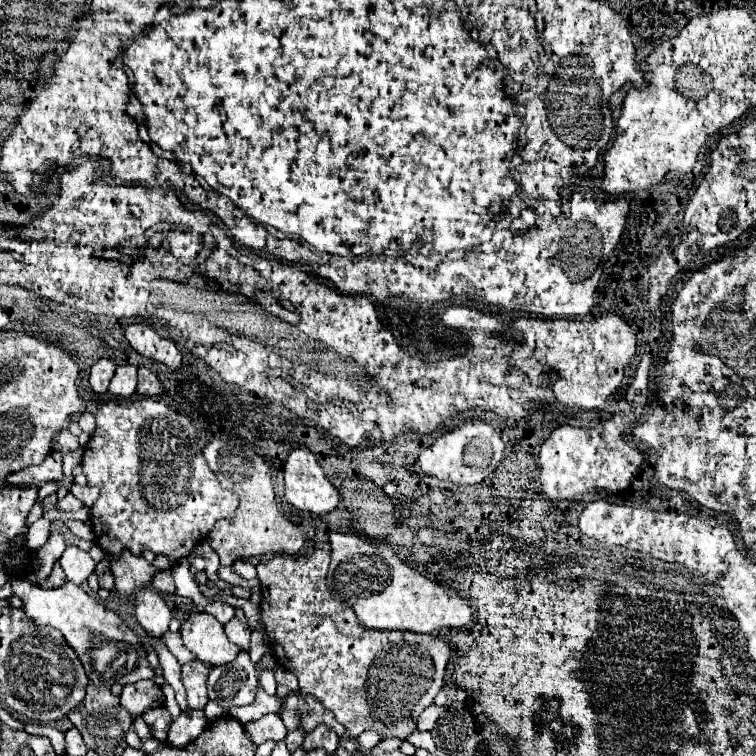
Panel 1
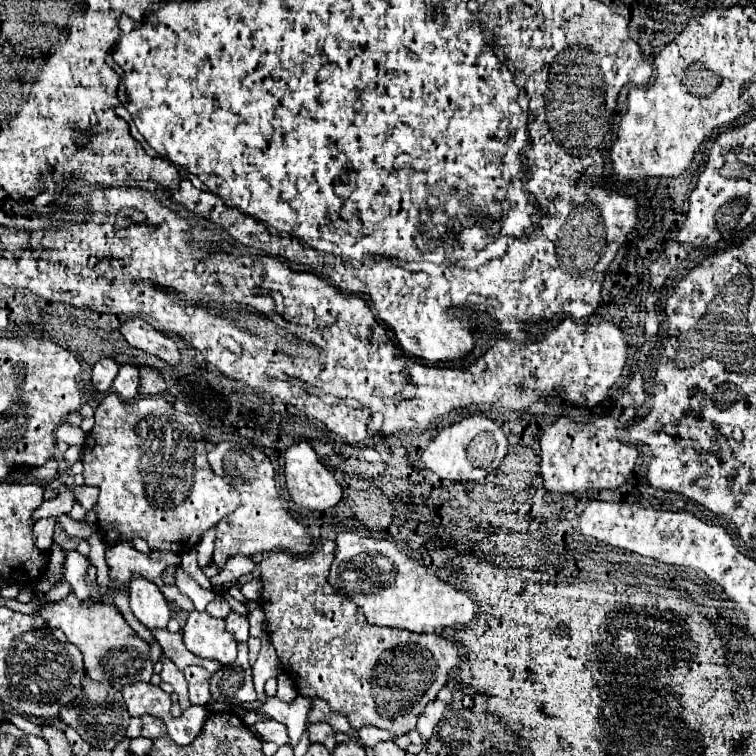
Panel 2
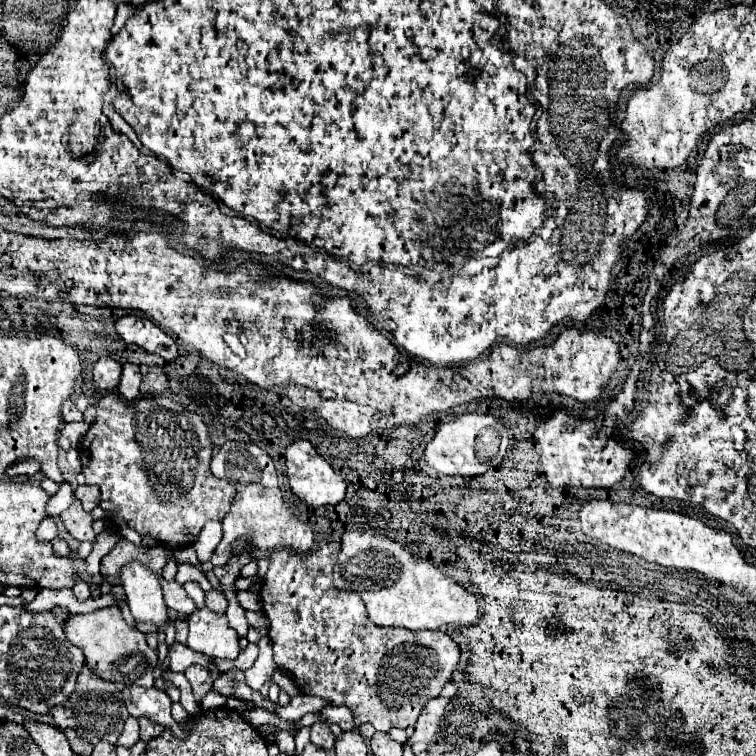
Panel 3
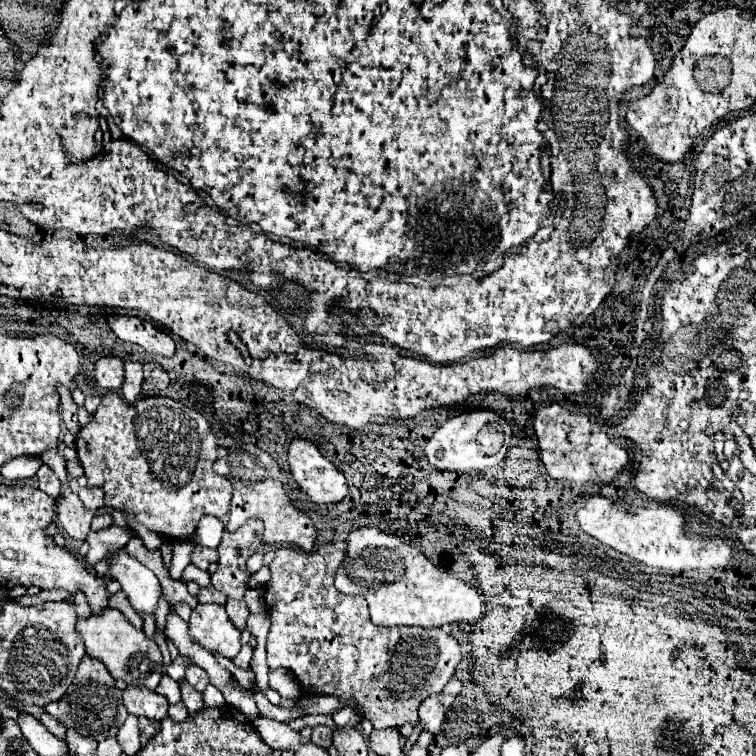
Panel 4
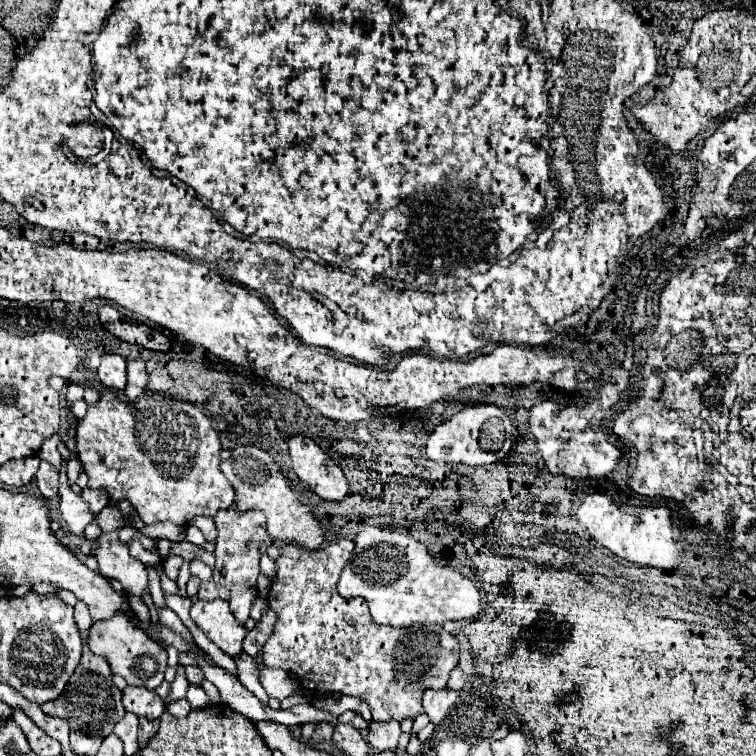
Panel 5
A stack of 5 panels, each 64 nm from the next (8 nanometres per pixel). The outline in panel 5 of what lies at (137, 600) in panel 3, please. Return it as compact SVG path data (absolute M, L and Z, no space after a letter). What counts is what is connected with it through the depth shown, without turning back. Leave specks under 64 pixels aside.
M102 532L94 542L84 540L80 551L86 556L94 556L102 576L116 578L124 590L142 598L148 590L148 574L140 560L128 554L128 546L120 542L118 532Z

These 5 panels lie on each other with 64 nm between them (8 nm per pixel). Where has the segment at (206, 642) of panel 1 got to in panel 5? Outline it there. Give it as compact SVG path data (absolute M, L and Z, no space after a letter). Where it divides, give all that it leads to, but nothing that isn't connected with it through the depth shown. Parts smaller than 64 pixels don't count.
M198 600L192 606L192 620L202 632L228 656L236 656L242 650L246 628L234 620L226 600Z

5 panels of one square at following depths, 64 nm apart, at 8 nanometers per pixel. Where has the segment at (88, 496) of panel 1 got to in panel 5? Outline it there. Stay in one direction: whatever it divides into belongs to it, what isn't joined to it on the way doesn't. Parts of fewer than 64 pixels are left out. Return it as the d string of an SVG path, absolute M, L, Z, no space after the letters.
M84 488L80 496L82 496L84 502L88 502L92 514L100 514L102 508L106 508L108 502L110 502L110 496L108 496L104 490L90 490L90 488Z

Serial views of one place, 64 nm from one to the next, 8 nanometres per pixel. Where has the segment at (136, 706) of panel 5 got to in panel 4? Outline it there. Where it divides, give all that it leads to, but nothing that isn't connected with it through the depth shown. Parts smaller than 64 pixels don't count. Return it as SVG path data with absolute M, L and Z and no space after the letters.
M128 686L124 690L124 706L130 714L146 716L156 722L160 722L162 718L168 716L168 700L148 688Z

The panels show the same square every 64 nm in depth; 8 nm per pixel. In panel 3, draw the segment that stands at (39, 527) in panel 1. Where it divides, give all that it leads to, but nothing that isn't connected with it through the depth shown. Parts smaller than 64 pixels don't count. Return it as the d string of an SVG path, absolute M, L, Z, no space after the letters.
M46 518L38 528L38 536L42 542L50 542L56 536L56 522L52 518Z

